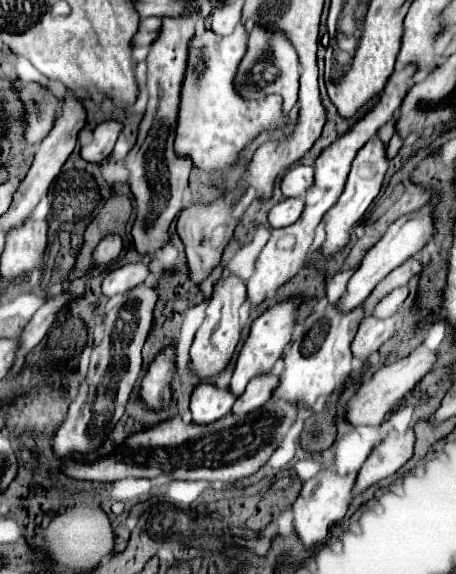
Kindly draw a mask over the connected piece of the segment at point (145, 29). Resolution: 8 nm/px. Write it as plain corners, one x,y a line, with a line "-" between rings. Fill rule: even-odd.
145,18
135,36
135,44
149,48
157,40
159,32
161,32
161,18

